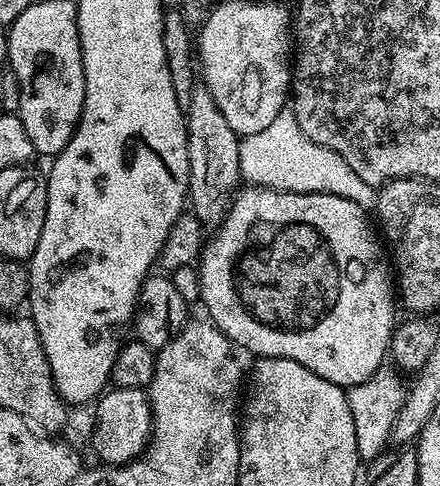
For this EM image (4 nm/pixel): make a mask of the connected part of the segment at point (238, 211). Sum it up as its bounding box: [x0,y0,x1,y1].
[196,187,396,390]

